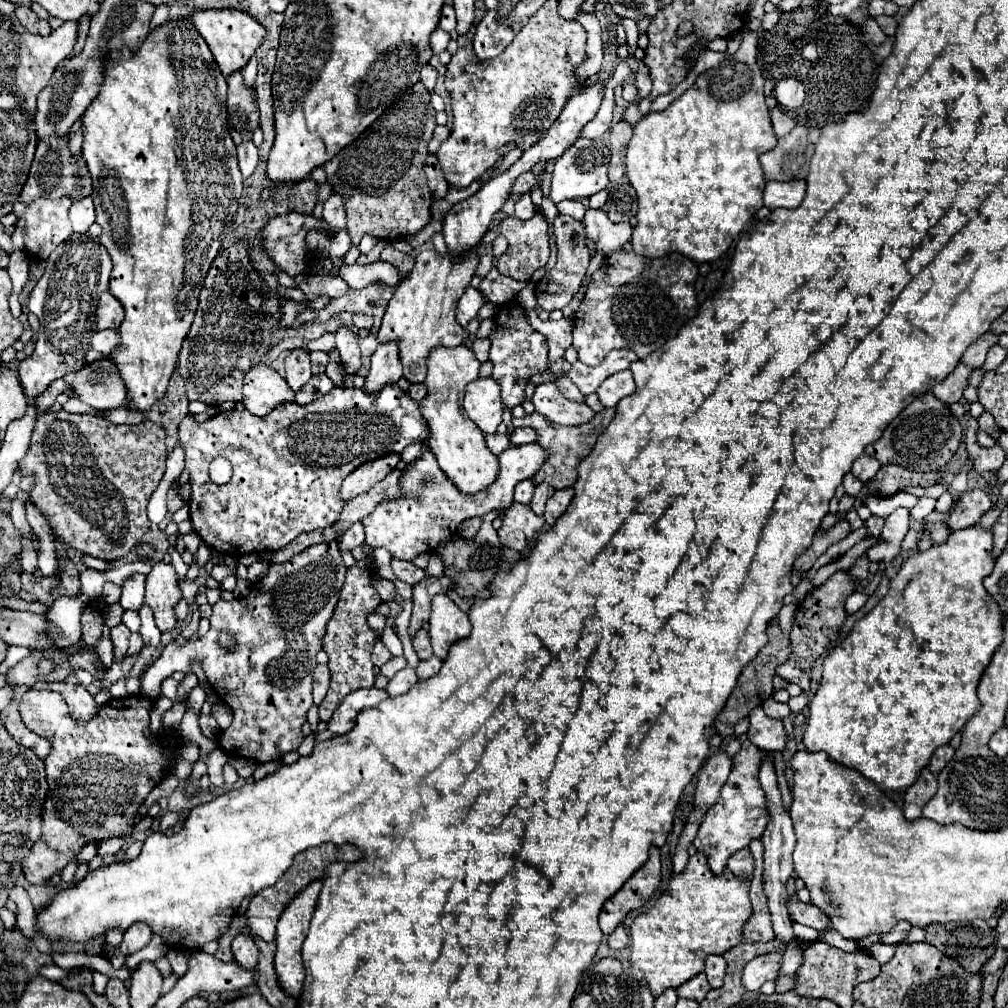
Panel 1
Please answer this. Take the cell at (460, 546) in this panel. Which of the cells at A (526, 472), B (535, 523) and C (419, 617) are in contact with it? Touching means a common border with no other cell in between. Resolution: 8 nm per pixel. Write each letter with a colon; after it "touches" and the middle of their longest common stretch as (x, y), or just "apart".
A: touches (446, 542)
B: touches (505, 545)
C: touches (450, 579)

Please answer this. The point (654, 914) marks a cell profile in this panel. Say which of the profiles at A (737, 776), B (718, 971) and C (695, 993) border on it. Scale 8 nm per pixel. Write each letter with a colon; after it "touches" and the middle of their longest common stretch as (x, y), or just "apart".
A: touches (708, 864)
B: touches (709, 956)
C: touches (689, 979)

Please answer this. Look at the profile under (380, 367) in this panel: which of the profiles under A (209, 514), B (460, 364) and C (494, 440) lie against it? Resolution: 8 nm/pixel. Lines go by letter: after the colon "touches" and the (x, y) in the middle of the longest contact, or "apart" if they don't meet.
A: touches (379, 389)
B: apart
C: apart

